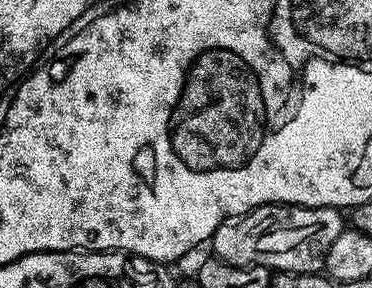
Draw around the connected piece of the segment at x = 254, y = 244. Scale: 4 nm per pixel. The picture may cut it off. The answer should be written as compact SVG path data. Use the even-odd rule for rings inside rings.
M263 204L239 217L235 222L225 222L218 226L212 235L211 255L217 260L248 268L257 264L276 272L320 272L325 267L330 246L334 246L334 238L346 230L346 220L339 208L303 208L297 204Z

